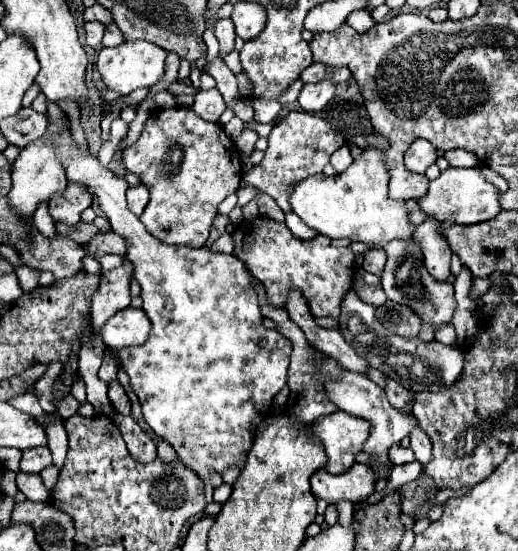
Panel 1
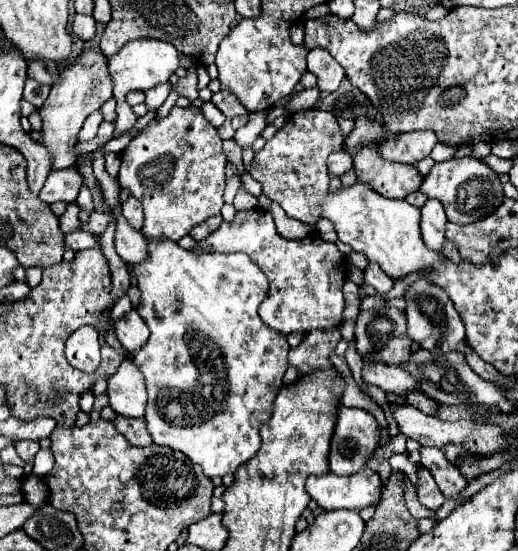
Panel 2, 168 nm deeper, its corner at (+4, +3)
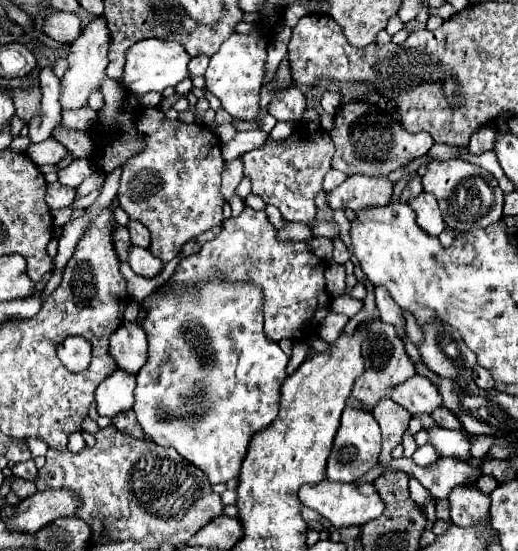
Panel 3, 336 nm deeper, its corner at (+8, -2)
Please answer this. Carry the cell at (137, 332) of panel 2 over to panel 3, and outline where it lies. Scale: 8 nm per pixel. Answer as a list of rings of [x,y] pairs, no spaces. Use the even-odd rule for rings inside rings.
[[[123,322],[109,338],[109,354],[117,370],[137,374],[147,360],[147,338],[137,322]]]

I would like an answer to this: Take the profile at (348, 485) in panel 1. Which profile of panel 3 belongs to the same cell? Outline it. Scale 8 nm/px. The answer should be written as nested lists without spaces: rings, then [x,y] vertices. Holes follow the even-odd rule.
[[[321,480],[319,484],[305,484],[299,490],[299,500],[303,506],[319,512],[321,516],[325,516],[335,528],[343,528],[343,526],[363,526],[369,520],[375,520],[383,514],[385,504],[381,500],[381,496],[377,494],[377,490],[373,488],[373,484],[335,484],[331,480]]]

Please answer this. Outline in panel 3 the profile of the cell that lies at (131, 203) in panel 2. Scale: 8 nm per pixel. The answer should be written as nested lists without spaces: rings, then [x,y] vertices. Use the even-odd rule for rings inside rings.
[[[131,220],[129,222],[129,232],[131,232],[131,242],[133,242],[133,246],[139,246],[139,248],[149,248],[149,230],[141,224],[141,222],[135,222],[135,220]]]

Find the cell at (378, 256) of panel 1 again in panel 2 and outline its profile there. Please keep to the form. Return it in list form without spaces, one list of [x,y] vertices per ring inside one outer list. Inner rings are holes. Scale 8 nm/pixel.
[[[369,263],[369,267],[365,269],[365,285],[375,287],[379,293],[389,293],[393,287],[391,279],[385,275],[385,271],[377,263]]]

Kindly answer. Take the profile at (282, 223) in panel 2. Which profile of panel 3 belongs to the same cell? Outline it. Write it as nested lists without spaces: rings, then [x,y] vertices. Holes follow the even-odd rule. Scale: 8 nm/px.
[[[289,222],[287,228],[279,230],[279,240],[303,242],[303,240],[309,240],[309,236],[311,236],[311,228],[307,224],[293,224],[293,222]]]

